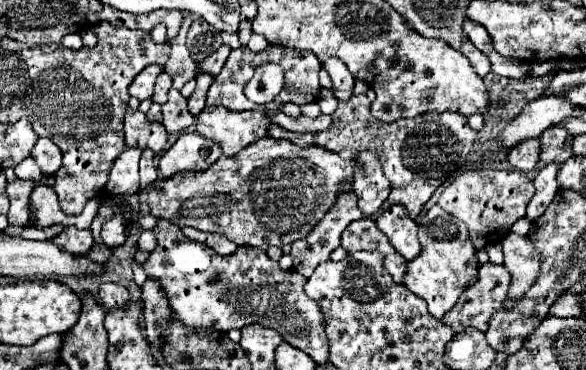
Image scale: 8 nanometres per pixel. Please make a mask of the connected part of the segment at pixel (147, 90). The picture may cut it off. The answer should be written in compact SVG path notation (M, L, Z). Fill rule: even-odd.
M147 66L129 86L129 94L135 96L137 100L145 100L153 96L153 86L155 86L155 78L159 76L161 68L159 66Z

